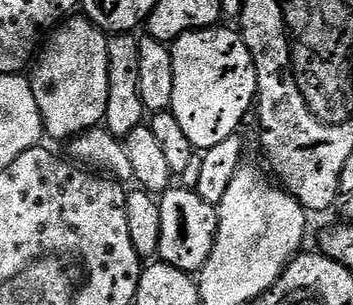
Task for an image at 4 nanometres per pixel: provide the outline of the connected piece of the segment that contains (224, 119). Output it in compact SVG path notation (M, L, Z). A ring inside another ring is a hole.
M225 25L205 27L203 31L184 33L172 44L174 53L174 88L170 110L176 121L184 129L188 141L199 151L212 149L212 145L220 145L220 141L232 137L239 130L242 118L255 106L254 95L259 94L258 70L254 68L254 58L237 30L229 31Z

